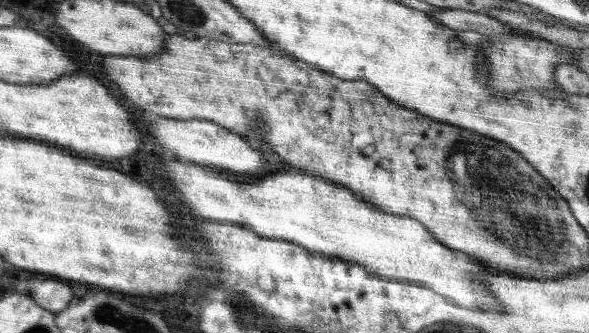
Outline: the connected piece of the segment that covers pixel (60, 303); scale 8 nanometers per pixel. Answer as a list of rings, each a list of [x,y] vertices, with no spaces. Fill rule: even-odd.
[[[44,280],[26,291],[42,308],[58,313],[66,310],[78,294],[56,280]]]

